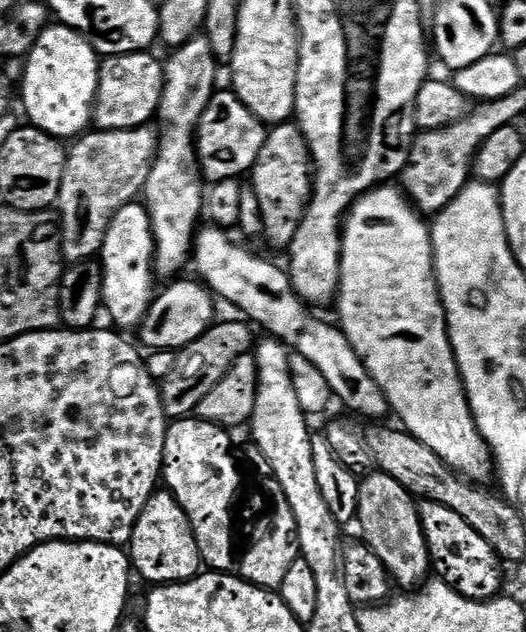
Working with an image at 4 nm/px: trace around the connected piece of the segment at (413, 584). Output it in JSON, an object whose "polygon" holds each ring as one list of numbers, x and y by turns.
{"polygon":[[371,471,361,478,358,487,358,516,356,518,356,525,362,528,361,540,365,541,368,547,372,547,372,551,376,551,380,563,384,563,384,567,390,573,391,582,395,586,403,585,401,588,406,591,417,590,432,573,430,552,428,543,424,539,424,527,418,514,418,507,419,502,416,498,407,489,400,487,400,483,392,479,392,475,381,471]]}

